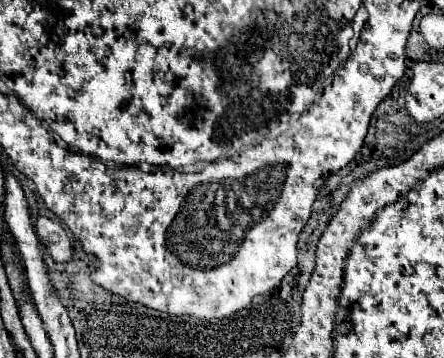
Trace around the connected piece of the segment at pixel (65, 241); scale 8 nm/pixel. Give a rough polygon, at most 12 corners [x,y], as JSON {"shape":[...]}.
{"shape":[[49,218],[35,222],[35,234],[55,262],[69,262],[71,240]]}

